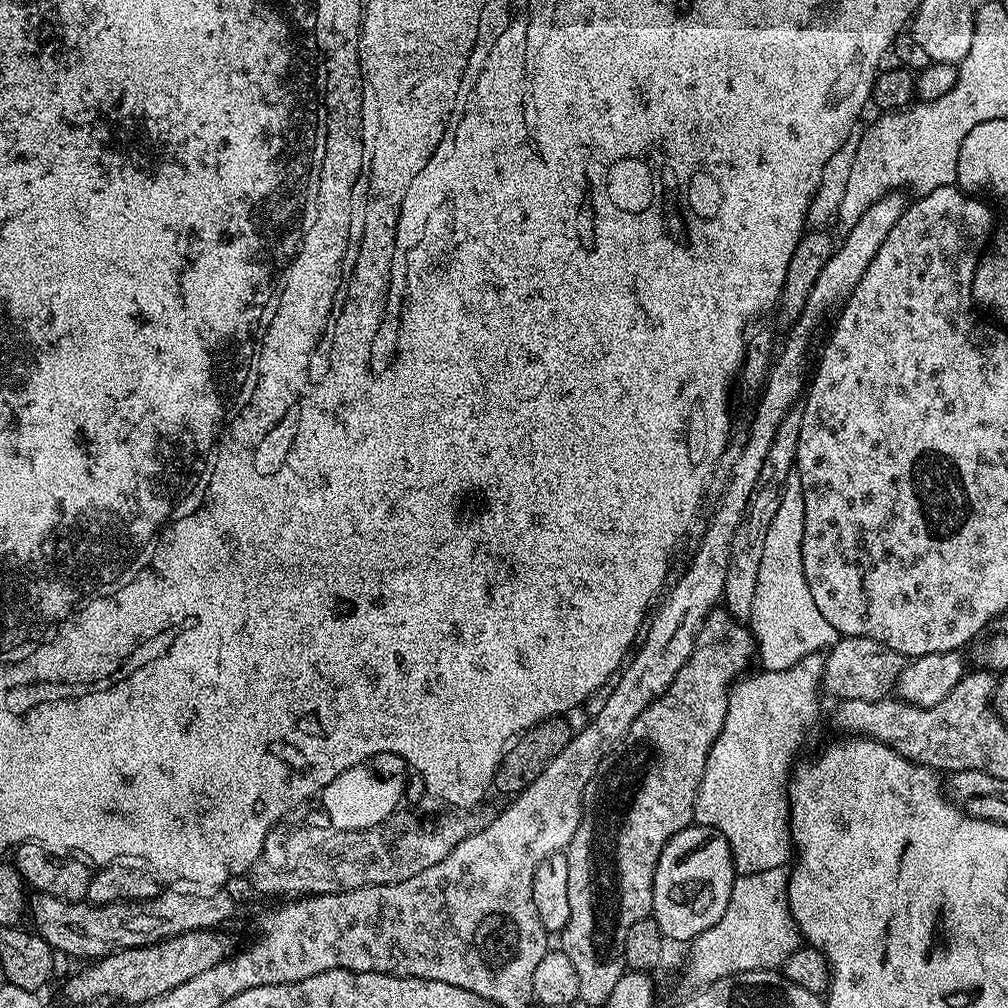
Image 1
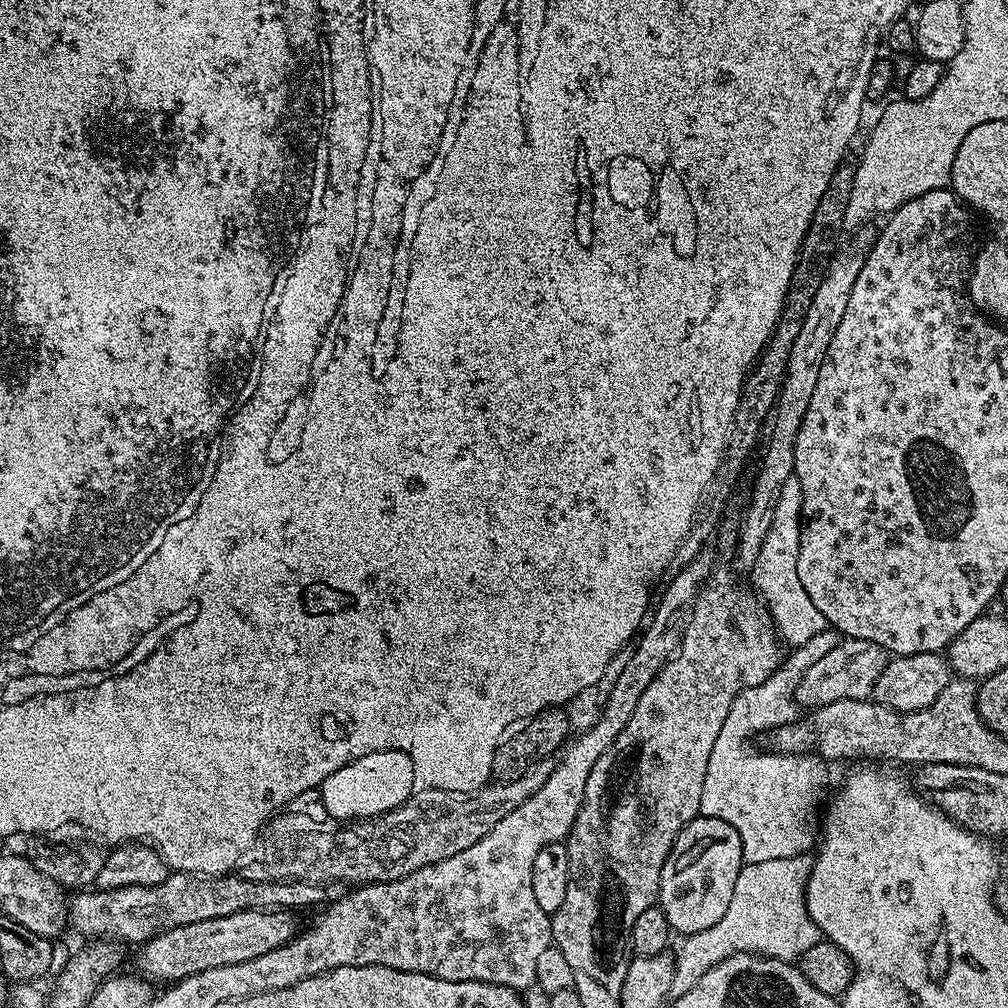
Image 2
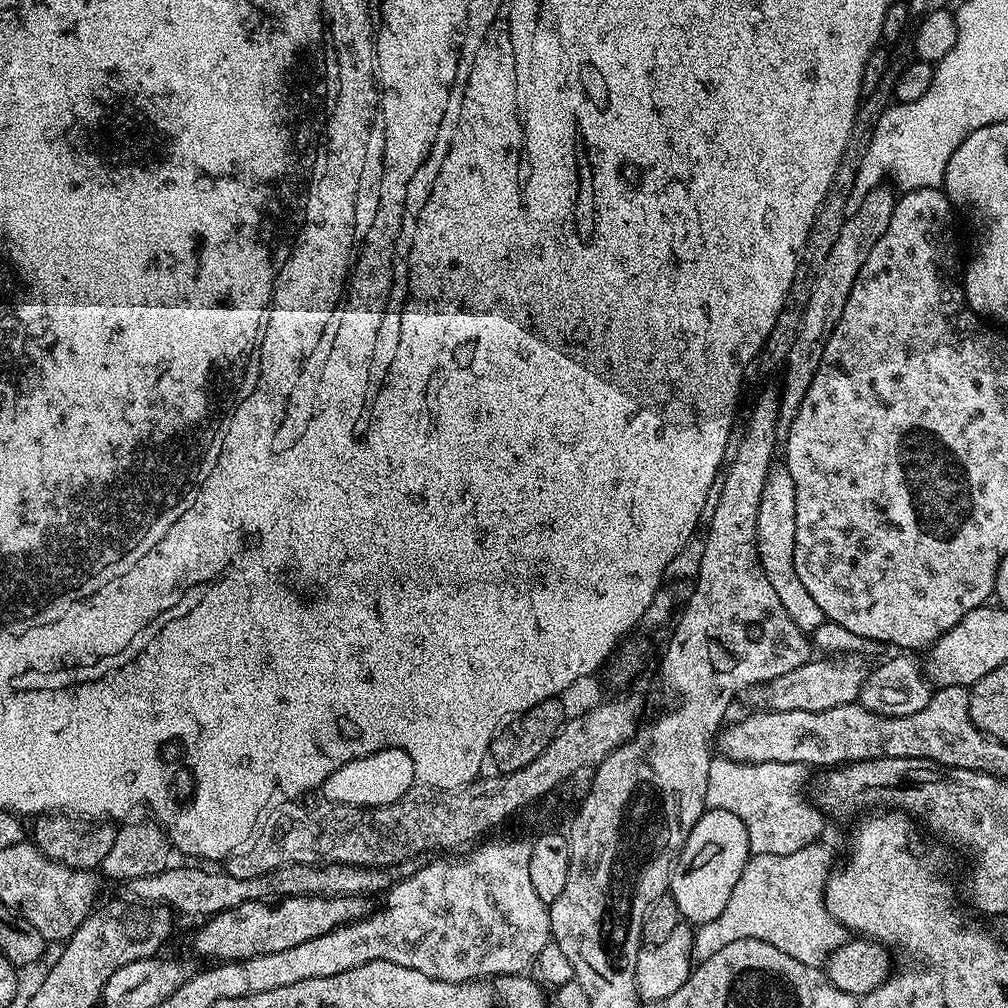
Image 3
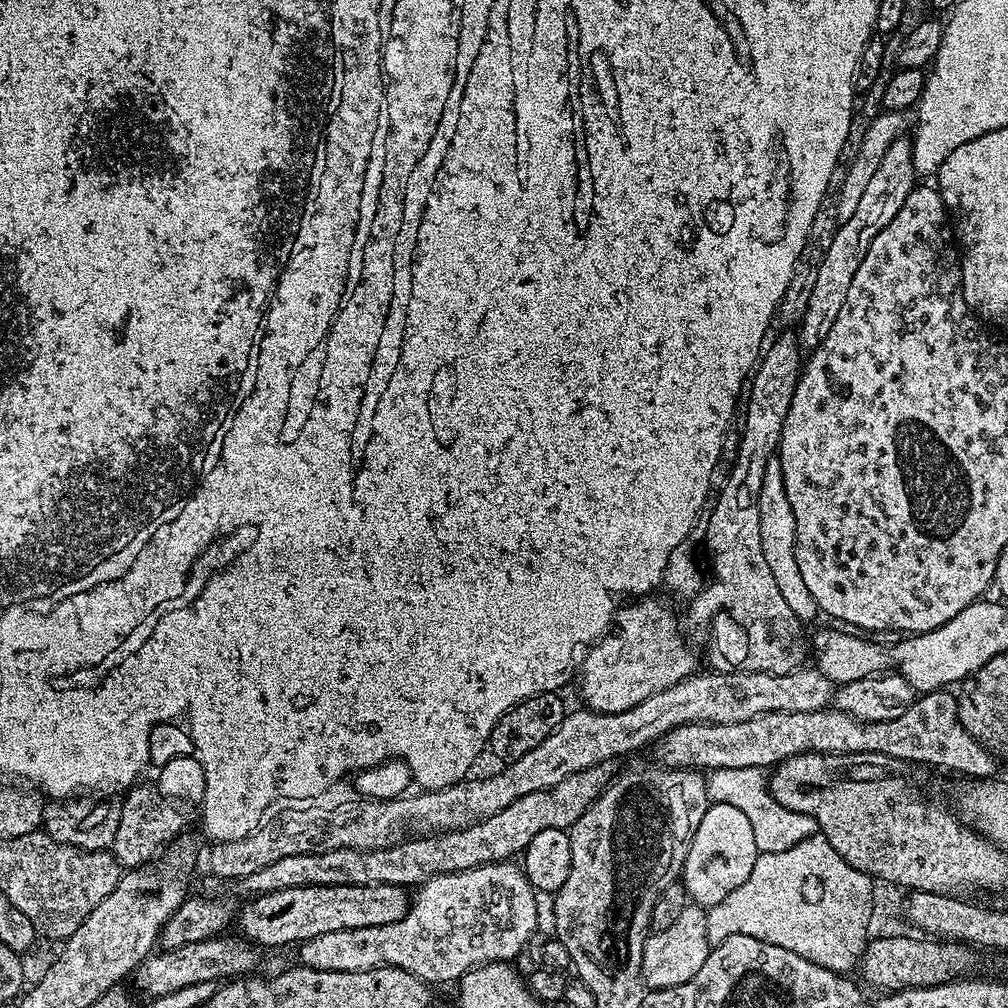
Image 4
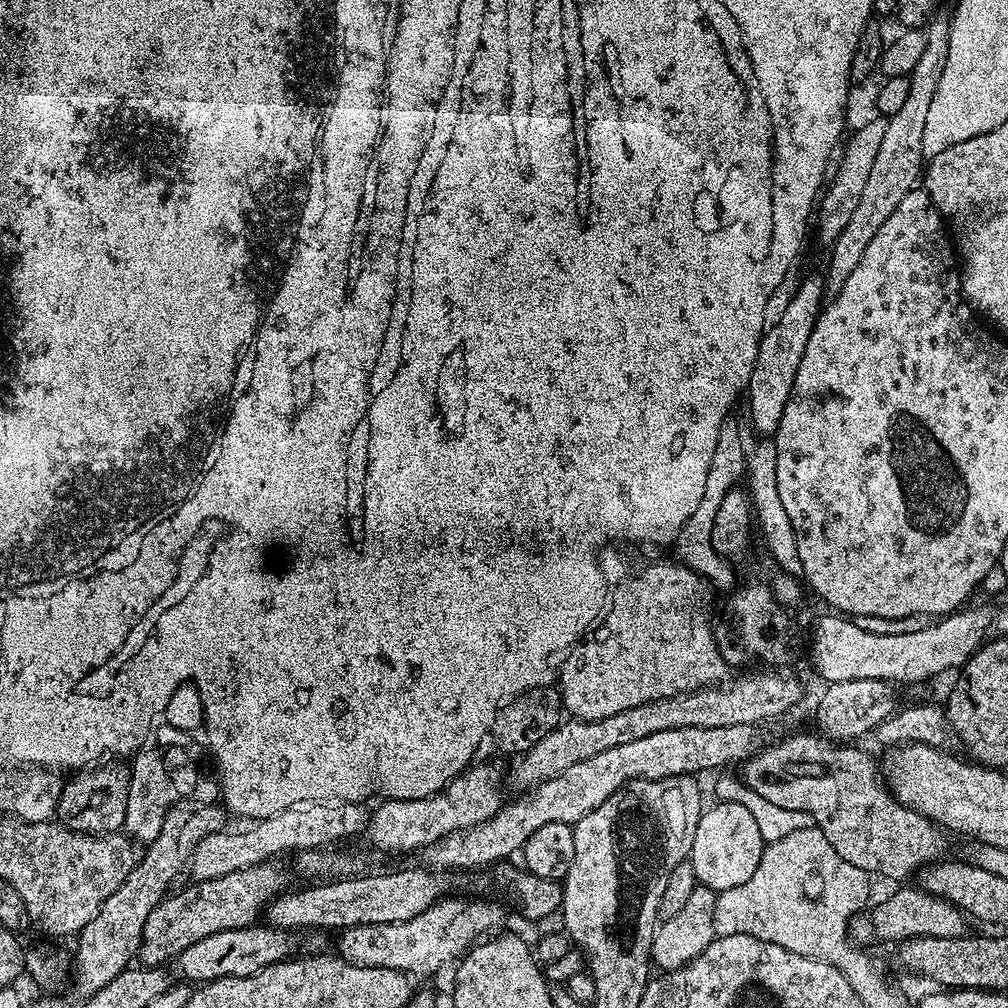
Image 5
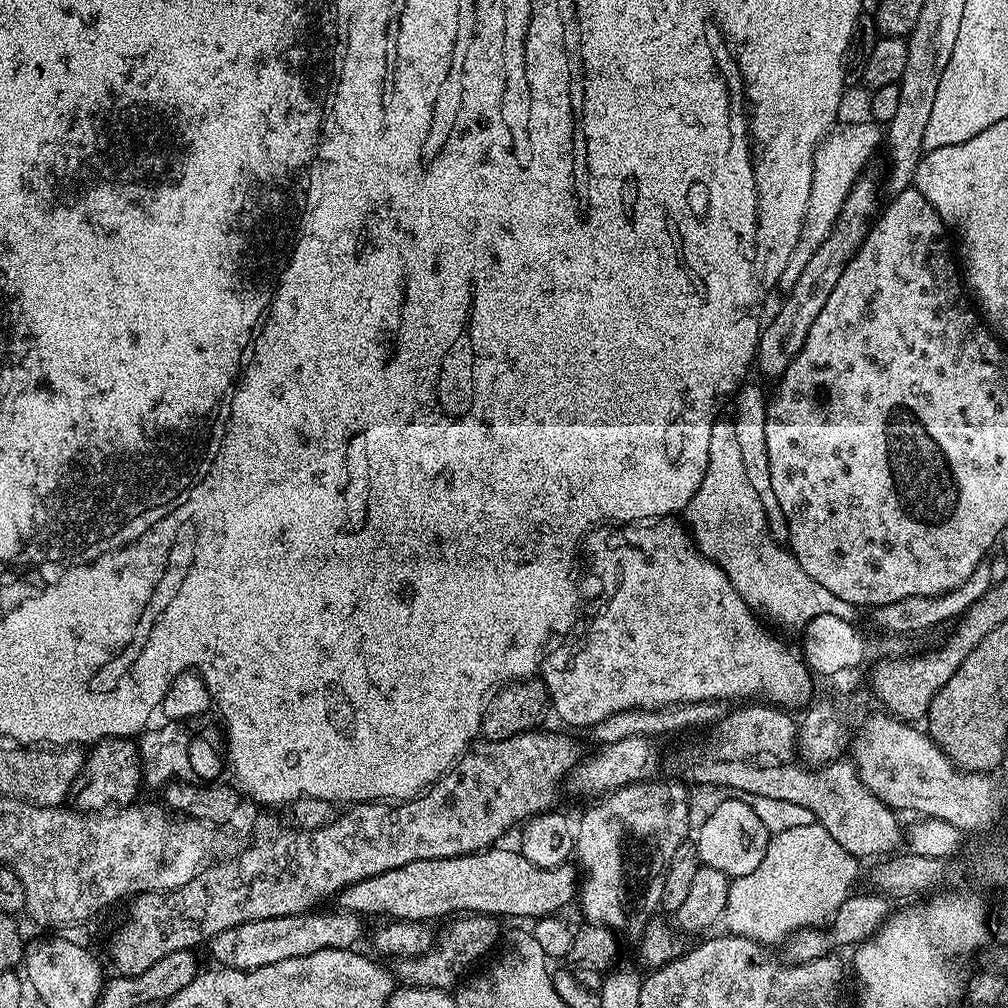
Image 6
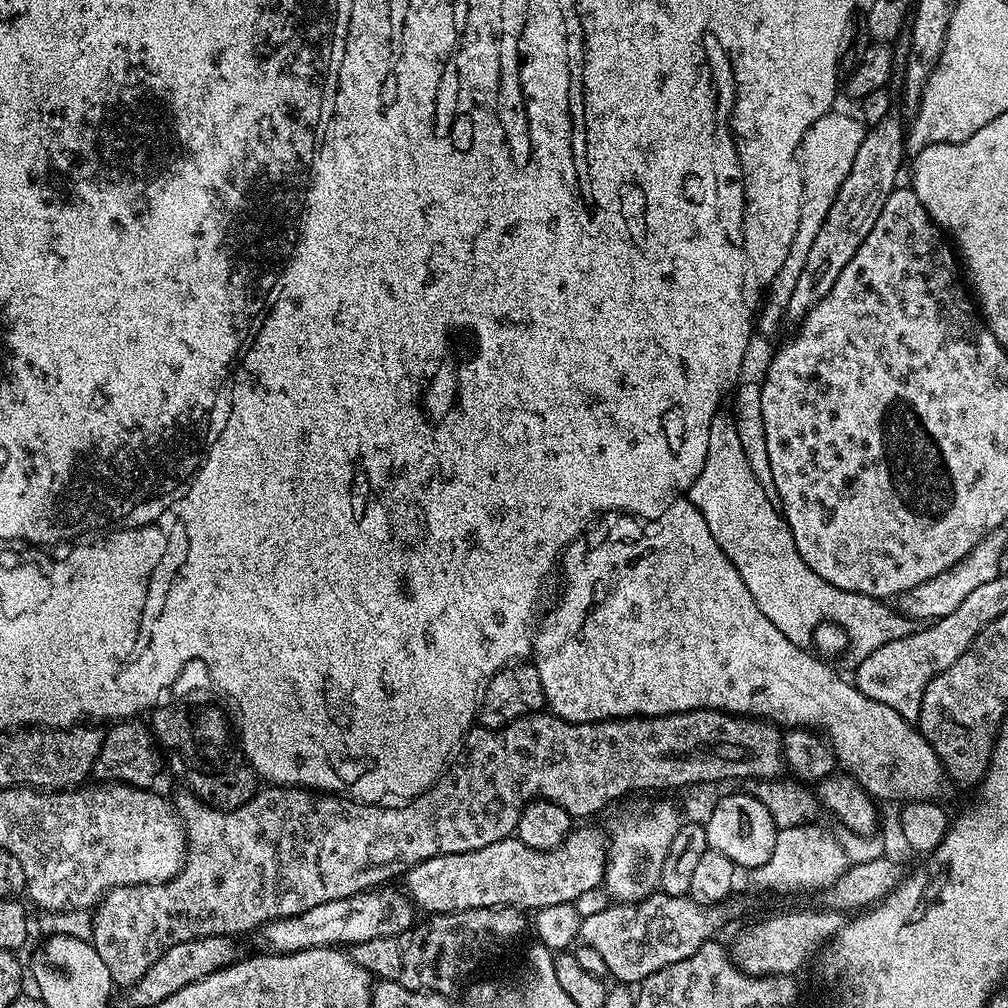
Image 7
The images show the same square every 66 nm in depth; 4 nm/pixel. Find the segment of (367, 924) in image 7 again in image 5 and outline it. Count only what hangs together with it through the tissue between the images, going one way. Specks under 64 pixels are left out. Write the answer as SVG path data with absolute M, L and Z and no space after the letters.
M257 922L250 928L222 930L218 934L206 934L194 946L186 946L178 957L180 972L188 980L207 982L223 976L249 976L279 960L289 959L289 933L282 928L273 928Z

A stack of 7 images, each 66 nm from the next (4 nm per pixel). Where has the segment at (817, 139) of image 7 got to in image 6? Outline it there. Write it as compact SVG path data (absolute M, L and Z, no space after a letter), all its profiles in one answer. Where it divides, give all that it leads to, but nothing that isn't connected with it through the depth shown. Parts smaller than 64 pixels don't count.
M867 122L868 124L844 124L833 127L832 131L821 140L816 153L814 154L814 162L812 163L812 181L810 182L810 202L806 206L806 218L802 222L802 234L798 234L798 246L794 246L794 254L790 254L790 262L786 262L786 270L782 270L780 282L778 285L781 293L787 294L792 289L794 282L798 282L798 277L802 275L802 270L806 266L806 262L810 262L810 257L818 251L818 246L822 246L822 242L826 242L826 238L830 234L830 230L834 226L834 222L838 218L838 214L842 210L842 206L846 202L846 194L850 194L850 190L856 185L857 180L861 179L864 167L868 164L868 159L872 156L872 151L876 148L876 143L881 143L882 128L875 122Z

